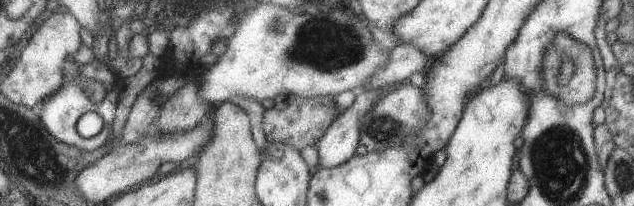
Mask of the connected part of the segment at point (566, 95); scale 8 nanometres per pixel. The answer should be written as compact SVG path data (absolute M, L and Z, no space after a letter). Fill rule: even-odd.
M558 33L554 42L549 45L546 55L542 57L542 69L544 70L542 74L544 75L547 94L557 100L562 100L566 105L585 104L595 96L598 74L596 73L597 67L594 56L585 43L576 41L567 33ZM564 58L569 58L573 62L575 72L565 85L561 85L558 77Z

